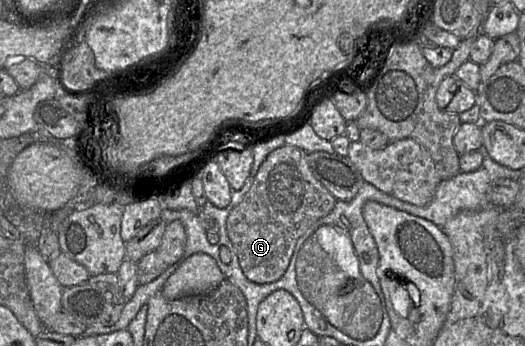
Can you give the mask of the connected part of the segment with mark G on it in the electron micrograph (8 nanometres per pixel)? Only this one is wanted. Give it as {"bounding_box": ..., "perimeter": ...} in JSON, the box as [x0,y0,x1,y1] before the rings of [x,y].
{"bounding_box":[227,144,337,283],"perimeter":[[[287,144],[272,151],[259,167],[249,191],[227,218],[227,233],[237,251],[241,269],[244,275],[255,283],[272,283],[279,280],[289,267],[298,239],[328,215],[337,202],[312,174],[307,154],[299,147]]]}

